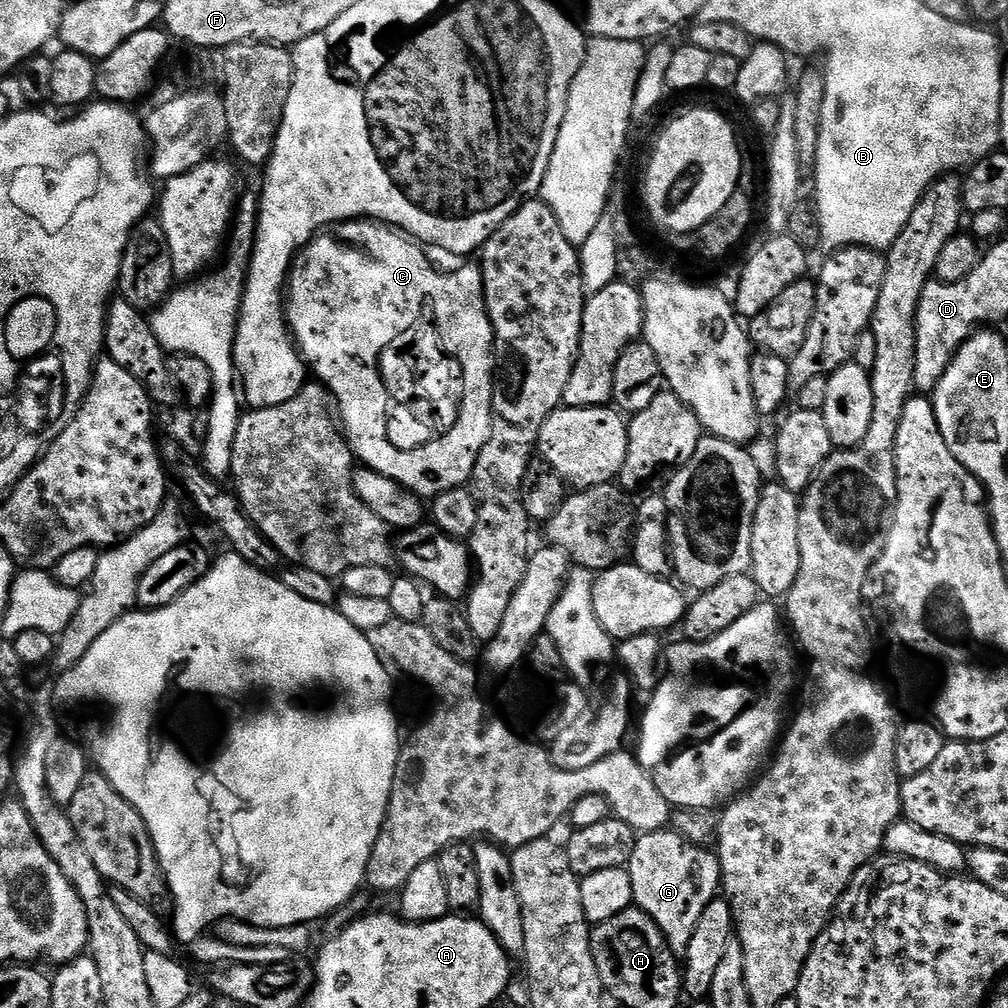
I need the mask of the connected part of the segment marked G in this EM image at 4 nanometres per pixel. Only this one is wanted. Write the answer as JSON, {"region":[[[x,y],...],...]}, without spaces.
{"region":[[[675,830],[646,832],[637,839],[626,869],[633,884],[635,907],[654,918],[670,951],[684,953],[702,910],[721,891],[719,855],[711,847],[692,844]]]}

